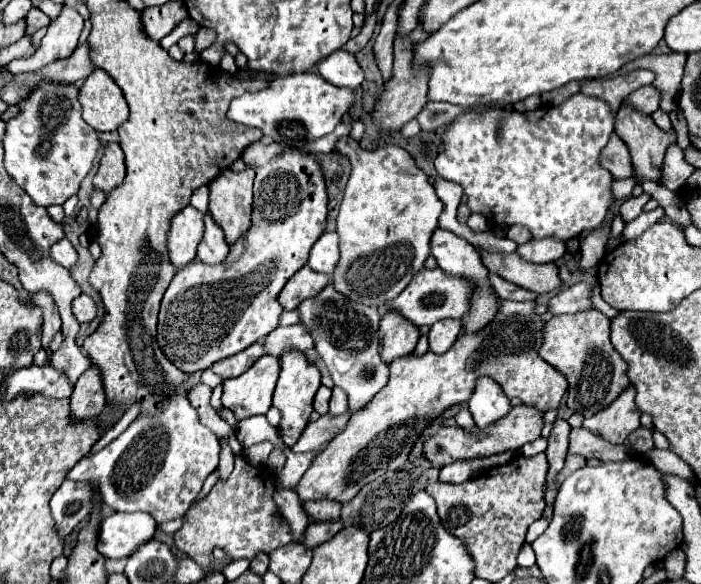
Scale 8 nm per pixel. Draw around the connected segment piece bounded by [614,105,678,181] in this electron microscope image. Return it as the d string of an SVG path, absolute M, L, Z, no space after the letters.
M622 105L616 113L614 129L630 149L638 179L658 181L664 153L672 143L678 141L676 131L662 131L656 127L650 115L636 113L636 109L628 109L628 105Z

